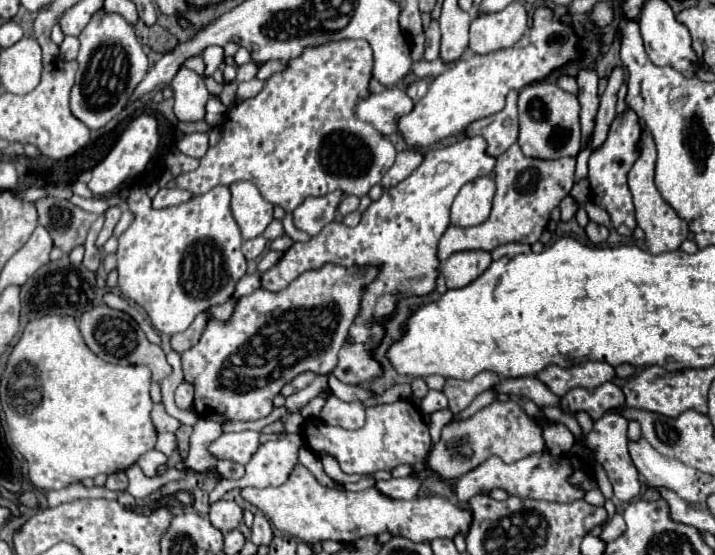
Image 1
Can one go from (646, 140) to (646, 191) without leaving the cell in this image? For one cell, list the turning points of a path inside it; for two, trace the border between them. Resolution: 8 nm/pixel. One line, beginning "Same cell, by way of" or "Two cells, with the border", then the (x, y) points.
Same cell, by way of (648, 167)

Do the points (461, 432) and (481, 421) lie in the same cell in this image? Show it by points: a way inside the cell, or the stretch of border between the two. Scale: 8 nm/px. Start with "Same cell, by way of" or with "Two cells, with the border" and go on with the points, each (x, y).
Same cell, by way of (470, 426)

